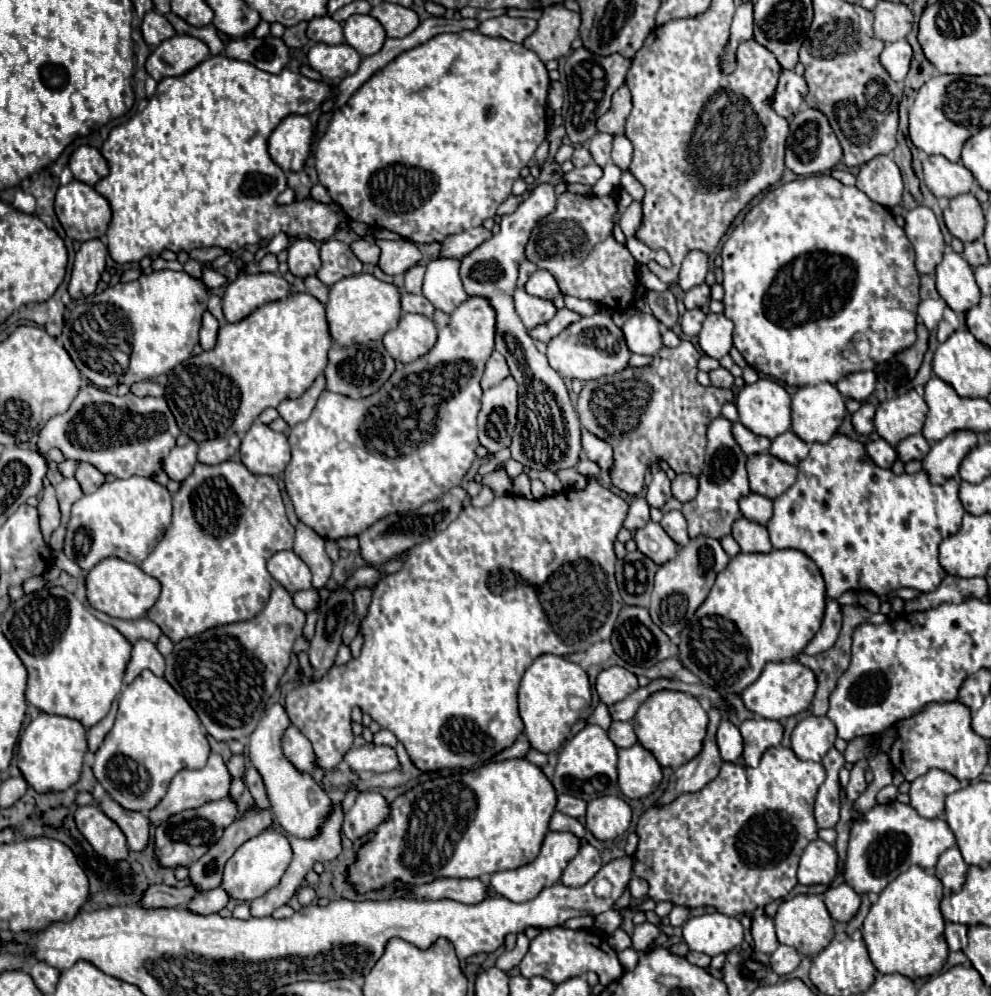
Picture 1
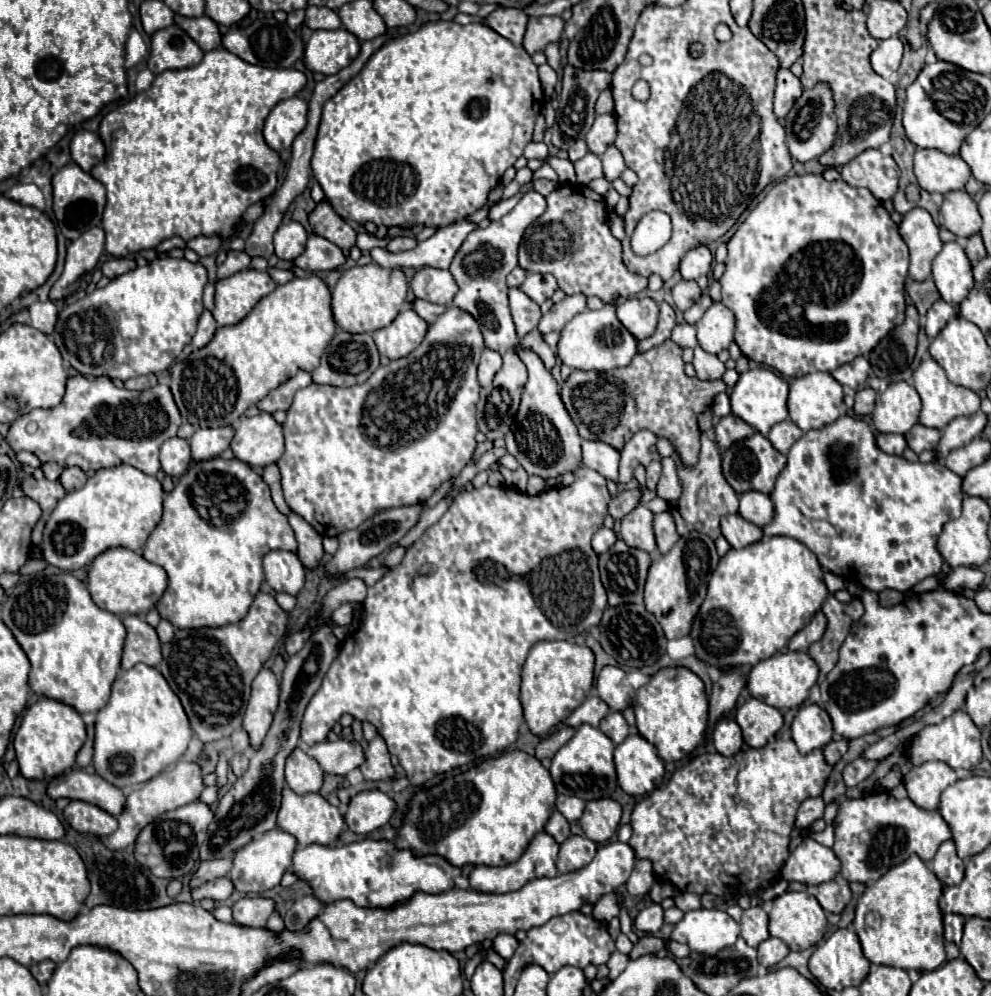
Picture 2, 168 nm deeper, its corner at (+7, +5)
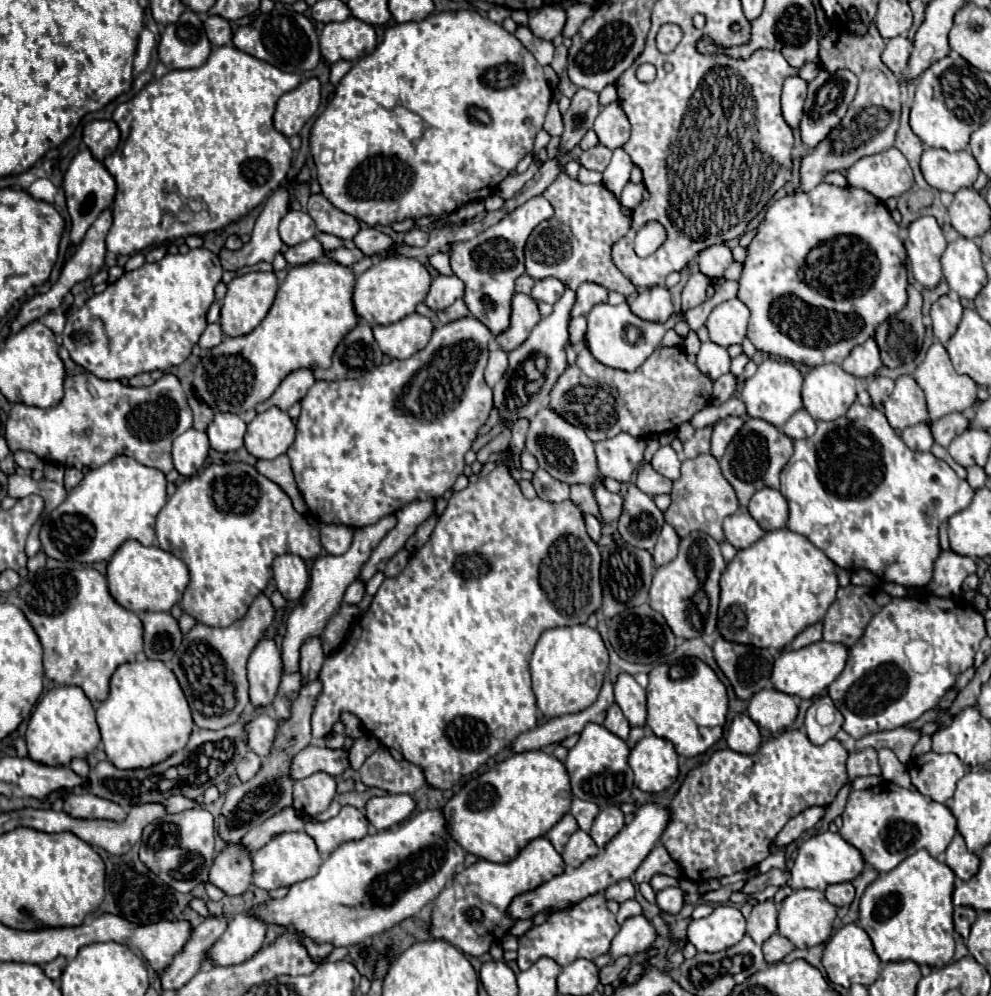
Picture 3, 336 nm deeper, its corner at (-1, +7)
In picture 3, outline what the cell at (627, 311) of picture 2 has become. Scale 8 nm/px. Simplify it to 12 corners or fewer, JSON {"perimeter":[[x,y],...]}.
{"perimeter":[[660,285],[640,291],[630,309],[646,321],[674,313],[670,291]]}

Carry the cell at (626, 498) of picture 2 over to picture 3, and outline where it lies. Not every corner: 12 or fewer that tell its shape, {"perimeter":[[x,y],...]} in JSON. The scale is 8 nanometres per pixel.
{"perimeter":[[606,487],[594,491],[600,521],[608,525],[622,513],[622,495]]}

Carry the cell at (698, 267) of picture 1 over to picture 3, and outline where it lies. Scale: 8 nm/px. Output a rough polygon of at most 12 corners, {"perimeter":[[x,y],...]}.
{"perimeter":[[712,245],[698,255],[706,277],[722,277],[732,261],[726,245]]}

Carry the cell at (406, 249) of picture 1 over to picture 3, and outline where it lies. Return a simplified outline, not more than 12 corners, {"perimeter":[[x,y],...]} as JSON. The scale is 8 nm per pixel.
{"perimeter":[[412,229],[404,235],[404,243],[424,247],[428,233]]}

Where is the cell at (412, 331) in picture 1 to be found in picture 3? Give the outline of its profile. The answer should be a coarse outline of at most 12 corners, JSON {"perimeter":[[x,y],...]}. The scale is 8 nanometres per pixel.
{"perimeter":[[412,313],[374,325],[374,339],[390,359],[424,349],[432,321]]}

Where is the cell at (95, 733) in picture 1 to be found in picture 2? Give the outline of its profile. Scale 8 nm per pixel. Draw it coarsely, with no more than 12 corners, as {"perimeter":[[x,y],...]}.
{"perimeter":[[88,725],[88,739],[78,751],[76,765],[86,769],[92,763],[94,725]]}

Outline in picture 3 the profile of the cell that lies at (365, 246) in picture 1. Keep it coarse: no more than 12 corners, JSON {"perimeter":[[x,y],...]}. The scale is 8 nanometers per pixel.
{"perimeter":[[310,195],[308,213],[318,231],[352,239],[360,229],[352,215]]}

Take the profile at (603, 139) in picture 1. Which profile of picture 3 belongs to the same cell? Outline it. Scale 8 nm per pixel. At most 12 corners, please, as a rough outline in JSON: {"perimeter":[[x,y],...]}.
{"perimeter":[[618,103],[602,107],[592,129],[608,149],[630,139]]}

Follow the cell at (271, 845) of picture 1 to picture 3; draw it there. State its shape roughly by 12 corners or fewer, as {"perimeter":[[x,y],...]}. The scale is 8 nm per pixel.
{"perimeter":[[306,831],[254,851],[254,885],[266,891],[314,877],[322,857]]}

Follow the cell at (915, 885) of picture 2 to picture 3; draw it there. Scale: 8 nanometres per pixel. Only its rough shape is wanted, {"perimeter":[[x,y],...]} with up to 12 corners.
{"perimeter":[[926,849],[872,881],[878,957],[944,967],[956,875]]}

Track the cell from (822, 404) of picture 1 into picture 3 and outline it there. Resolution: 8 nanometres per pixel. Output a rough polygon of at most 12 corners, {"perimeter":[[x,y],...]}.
{"perimeter":[[836,363],[812,367],[802,401],[834,421],[856,401],[856,377]]}

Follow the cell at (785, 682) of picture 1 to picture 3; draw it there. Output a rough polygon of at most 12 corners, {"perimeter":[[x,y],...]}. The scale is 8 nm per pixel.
{"perimeter":[[818,641],[776,659],[772,685],[812,699],[842,673],[848,647]]}

